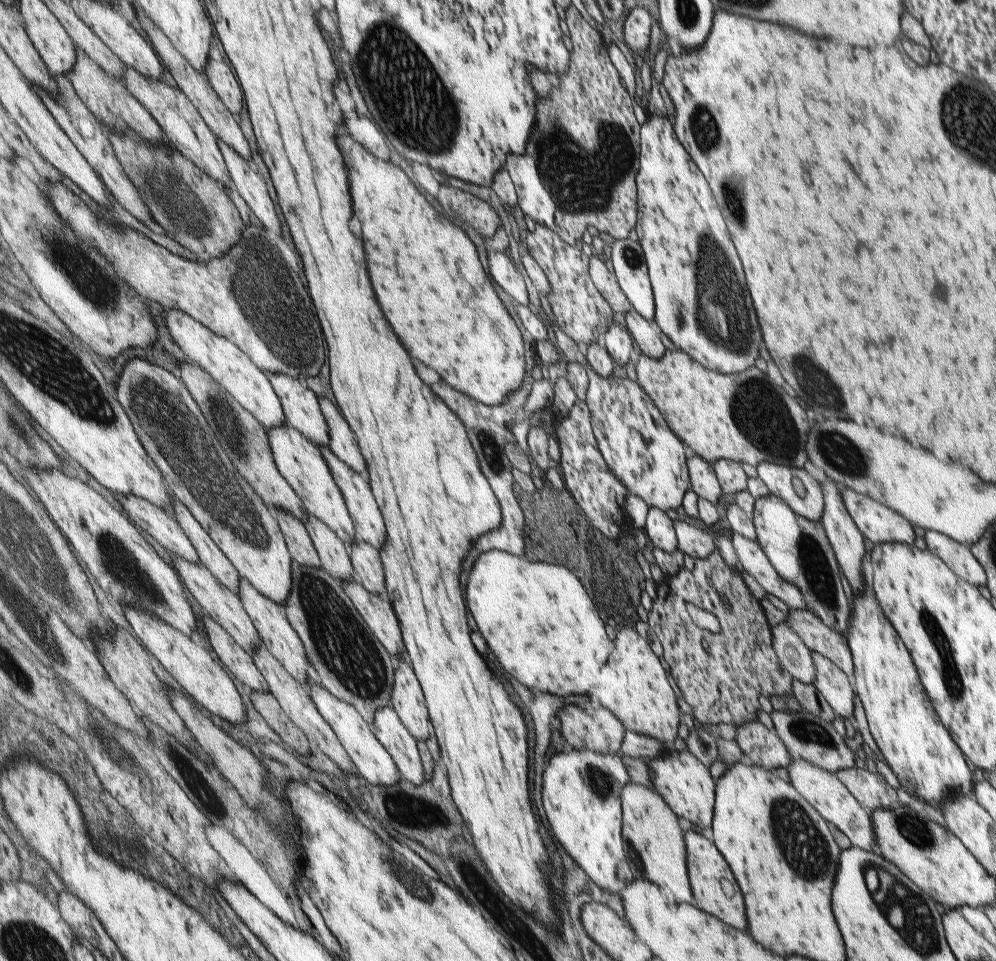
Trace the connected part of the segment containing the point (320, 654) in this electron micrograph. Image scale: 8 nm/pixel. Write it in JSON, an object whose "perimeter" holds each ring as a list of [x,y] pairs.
{"perimeter":[[[293,564],[293,590],[287,601],[287,616],[306,645],[307,656],[321,683],[336,697],[355,705],[374,724],[380,708],[392,706],[397,658],[371,630],[345,592],[343,582],[323,568]]]}

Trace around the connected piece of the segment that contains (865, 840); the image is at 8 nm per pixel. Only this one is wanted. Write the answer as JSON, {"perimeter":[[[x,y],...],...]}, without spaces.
{"perimeter":[[[793,758],[789,768],[786,768],[788,778],[796,792],[799,793],[817,812],[823,820],[835,826],[849,840],[853,847],[871,851],[874,844],[873,818],[849,791],[839,782],[835,773],[817,768],[806,760]]]}

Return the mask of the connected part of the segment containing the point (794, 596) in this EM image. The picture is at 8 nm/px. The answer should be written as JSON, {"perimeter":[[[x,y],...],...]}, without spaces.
{"perimeter":[[[733,533],[730,541],[740,570],[749,574],[766,594],[779,598],[789,609],[806,608],[800,590],[795,585],[785,582],[775,572],[757,540],[752,541],[740,534]]]}

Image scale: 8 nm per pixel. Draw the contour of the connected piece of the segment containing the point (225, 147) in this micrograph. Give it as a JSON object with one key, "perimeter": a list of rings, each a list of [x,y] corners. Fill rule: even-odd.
{"perimeter":[[[221,142],[221,149],[225,160],[227,161],[232,179],[236,184],[236,190],[246,201],[250,210],[257,218],[263,220],[263,224],[281,234],[281,222],[279,222],[279,214],[275,208],[275,202],[267,190],[267,182],[263,180],[263,176],[257,172],[252,162],[243,158],[237,150],[225,142]]]}

